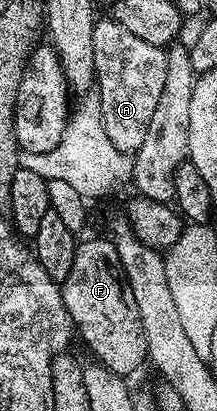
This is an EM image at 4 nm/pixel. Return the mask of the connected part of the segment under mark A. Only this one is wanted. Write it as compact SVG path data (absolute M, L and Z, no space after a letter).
M98 19L92 31L92 55L104 131L108 131L108 139L121 153L133 154L140 147L148 122L156 112L156 103L164 92L164 75L168 75L166 49L144 43L144 39L132 35L119 21Z

